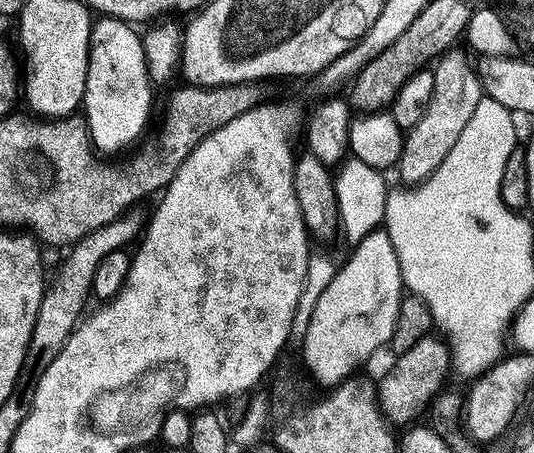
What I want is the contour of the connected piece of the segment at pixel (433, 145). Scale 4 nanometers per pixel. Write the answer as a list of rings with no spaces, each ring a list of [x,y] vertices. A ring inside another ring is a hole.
[[[442,56],[436,62],[432,70],[435,92],[431,97],[431,105],[418,127],[411,129],[406,136],[403,155],[397,168],[401,173],[400,182],[404,186],[419,187],[443,165],[443,160],[454,150],[463,131],[467,129],[479,103],[485,99],[474,62],[469,62],[465,57],[453,56]]]

